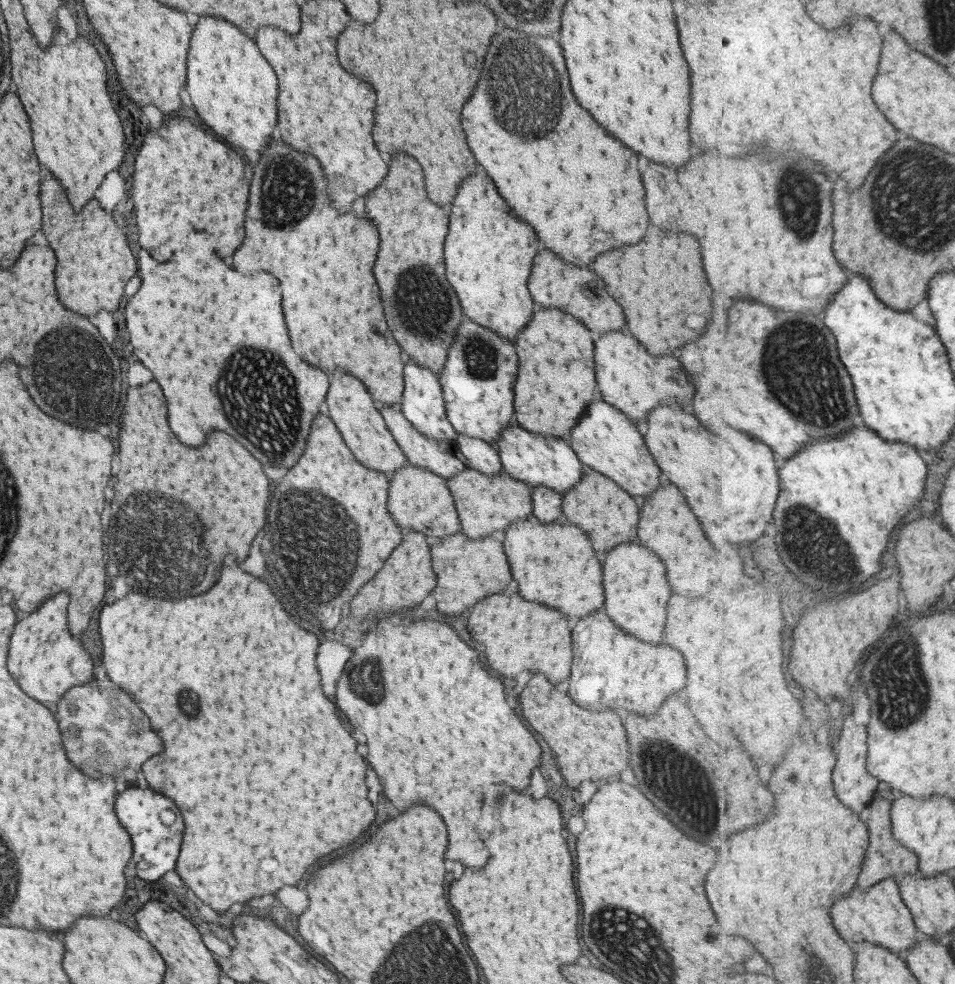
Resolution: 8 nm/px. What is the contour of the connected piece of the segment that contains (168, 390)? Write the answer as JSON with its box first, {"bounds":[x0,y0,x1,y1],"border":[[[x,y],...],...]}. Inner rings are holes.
{"bounds":[124,246,328,468],"border":[[[204,246],[198,262],[192,262],[192,268],[188,260],[186,270],[174,266],[174,262],[160,264],[156,272],[142,282],[138,294],[130,298],[124,316],[134,354],[164,390],[168,422],[182,444],[202,446],[212,430],[222,430],[234,436],[258,462],[266,466],[292,468],[296,464],[306,448],[310,424],[318,416],[320,404],[326,398],[328,376],[300,360],[292,350],[282,316],[280,284],[274,276],[266,272],[244,276],[228,268],[210,246]],[[180,274],[186,276],[184,282],[178,278]],[[274,380],[282,380],[278,390],[274,388]]]}

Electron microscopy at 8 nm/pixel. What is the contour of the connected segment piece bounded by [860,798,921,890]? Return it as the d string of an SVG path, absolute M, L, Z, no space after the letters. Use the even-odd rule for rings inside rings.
M878 798L874 801L874 804L871 804L871 815L867 821L871 829L871 848L865 860L862 880L860 880L862 882L860 886L864 890L868 890L879 882L888 880L888 878L895 878L901 883L910 874L916 876L918 872L921 872L920 857L917 852L913 852L911 848L905 846L894 834L891 815L893 805L893 802L886 798Z

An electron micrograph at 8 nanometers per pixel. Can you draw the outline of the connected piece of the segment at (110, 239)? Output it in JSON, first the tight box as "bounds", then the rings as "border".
{"bounds":[42,174,136,316],"border":[[[52,174],[42,182],[42,222],[44,234],[56,252],[56,290],[66,308],[82,316],[94,316],[98,310],[118,310],[126,282],[136,274],[136,260],[128,248],[126,236],[118,228],[116,220],[100,208],[93,198],[76,214],[56,178]]]}

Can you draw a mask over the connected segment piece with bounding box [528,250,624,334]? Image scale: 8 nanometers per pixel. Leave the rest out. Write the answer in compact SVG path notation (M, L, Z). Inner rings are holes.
M540 250L538 256L534 258L532 274L528 280L528 290L532 294L532 300L538 306L562 308L562 312L570 312L582 324L586 324L586 328L590 332L606 334L606 332L610 332L610 328L622 330L622 326L624 326L624 312L610 298L610 294L604 288L604 282L588 268L578 268L578 266L558 260L556 254L550 250ZM592 284L594 284L594 292L592 292Z

